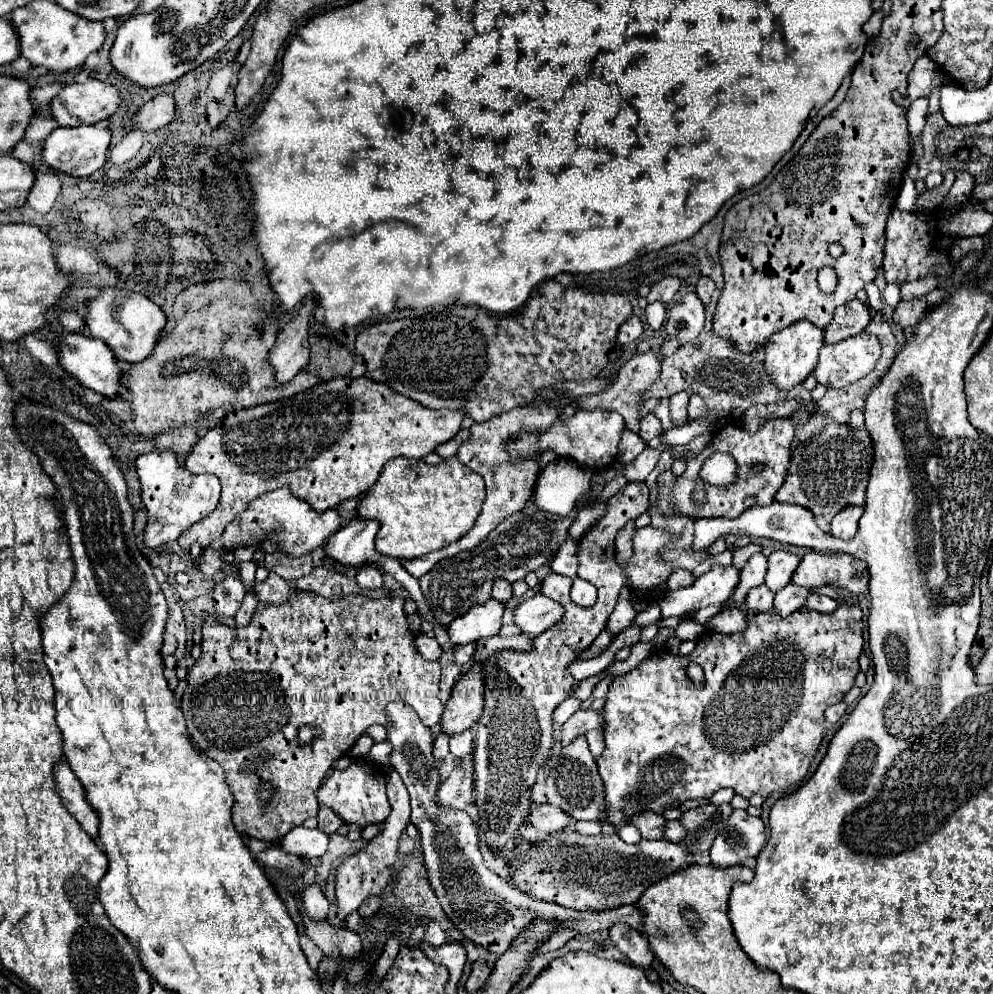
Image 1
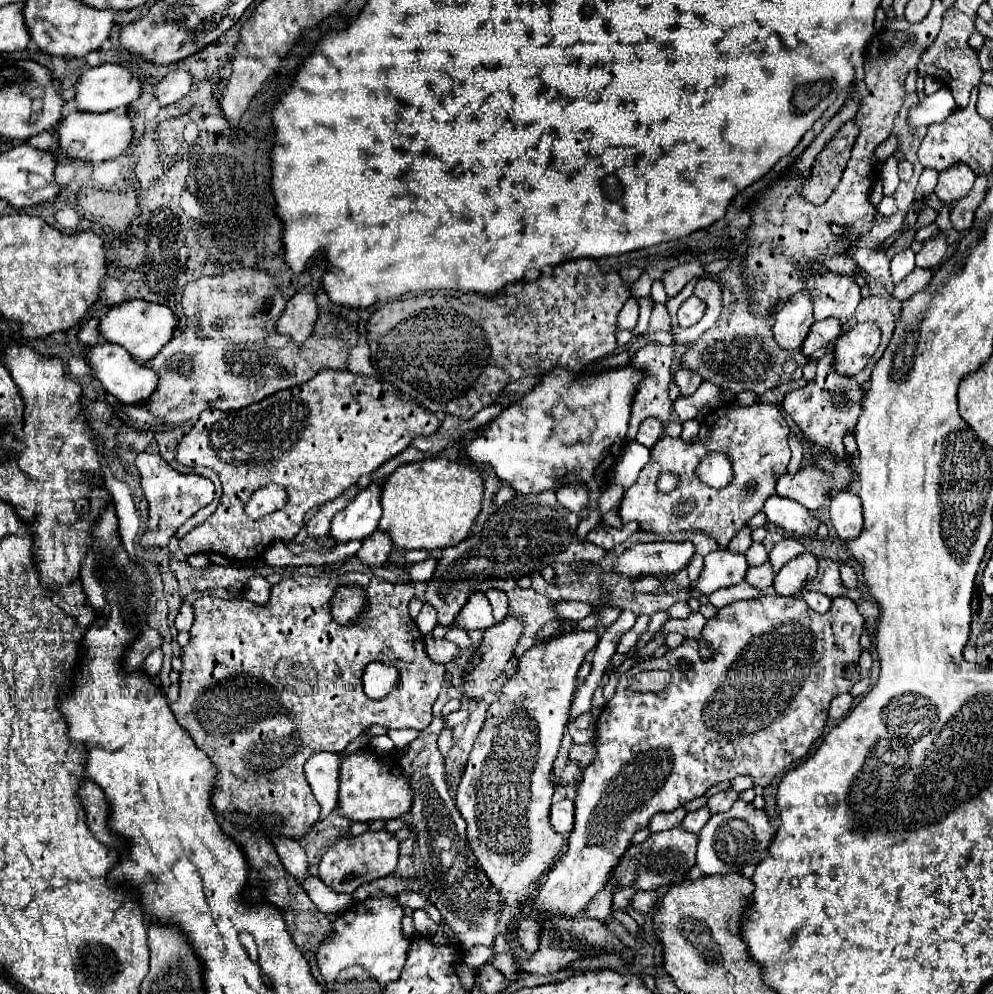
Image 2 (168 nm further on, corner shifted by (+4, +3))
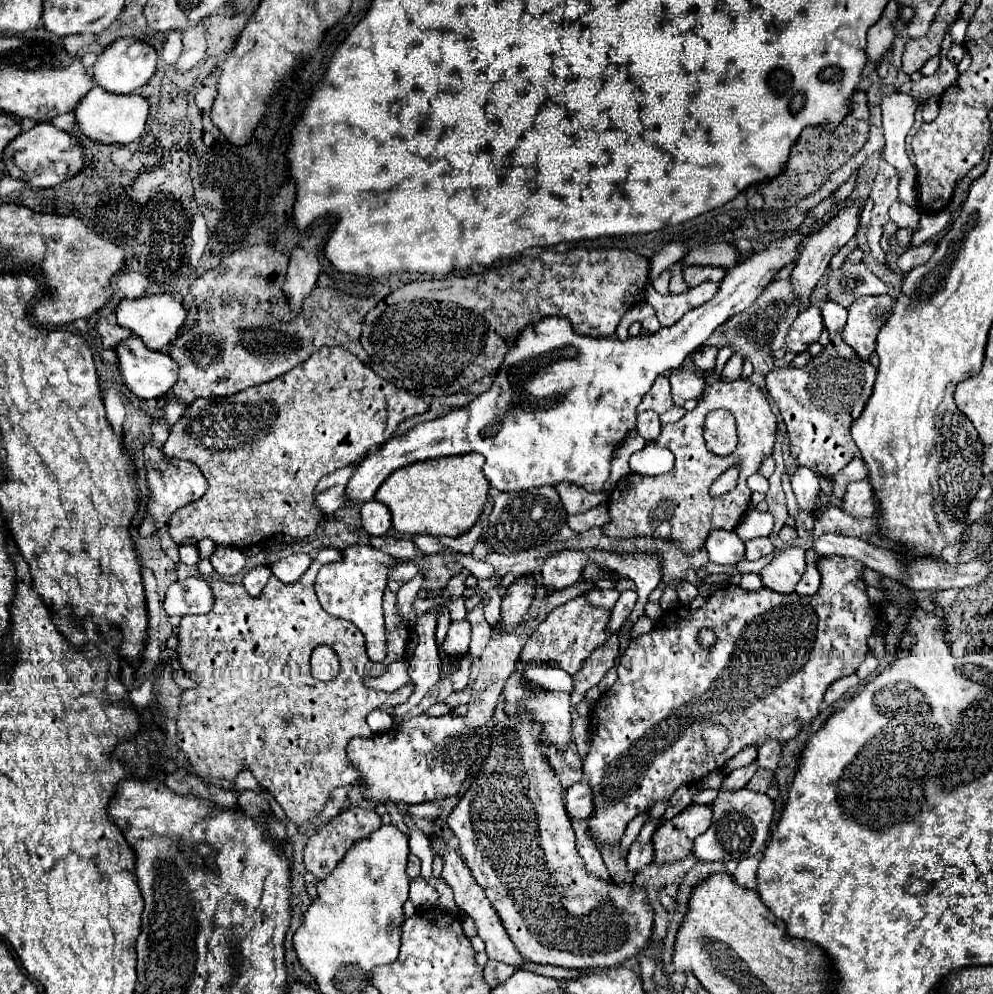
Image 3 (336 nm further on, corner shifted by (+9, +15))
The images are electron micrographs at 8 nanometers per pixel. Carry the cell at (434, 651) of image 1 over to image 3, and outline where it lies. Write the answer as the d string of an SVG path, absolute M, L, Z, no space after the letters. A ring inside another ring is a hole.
M462 619L462 621L452 621L446 641L444 641L444 655L450 661L450 657L456 655L464 655L468 653L468 645L470 645L470 621Z

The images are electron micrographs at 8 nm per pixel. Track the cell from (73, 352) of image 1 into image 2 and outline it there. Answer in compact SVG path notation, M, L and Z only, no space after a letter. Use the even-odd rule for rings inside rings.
M115 343L87 345L85 357L89 359L89 367L91 367L95 379L103 385L103 389L109 395L117 397L117 401L123 403L123 405L145 403L157 387L157 373L153 369L149 369L147 365L139 365L123 347L119 347Z

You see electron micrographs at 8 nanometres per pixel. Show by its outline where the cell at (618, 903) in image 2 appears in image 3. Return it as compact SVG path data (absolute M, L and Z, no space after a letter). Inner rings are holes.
M646 821L640 835L628 849L628 871L638 873L642 867L652 863L652 833L656 831L660 821Z

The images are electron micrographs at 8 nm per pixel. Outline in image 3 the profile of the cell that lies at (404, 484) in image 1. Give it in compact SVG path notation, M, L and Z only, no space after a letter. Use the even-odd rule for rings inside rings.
M478 453L414 463L394 471L380 485L374 499L388 505L392 525L400 533L458 537L476 525L486 505L490 483L482 473L482 465L484 457Z

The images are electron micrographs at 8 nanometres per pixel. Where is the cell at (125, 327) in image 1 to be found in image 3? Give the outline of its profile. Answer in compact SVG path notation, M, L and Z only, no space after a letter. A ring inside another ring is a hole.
M148 295L142 299L124 299L116 309L118 325L130 329L136 337L144 341L148 349L160 351L172 343L184 329L186 309L182 307L182 295Z

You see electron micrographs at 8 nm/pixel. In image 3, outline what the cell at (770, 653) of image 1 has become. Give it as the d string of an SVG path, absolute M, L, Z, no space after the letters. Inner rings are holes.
M824 557L818 564L821 575L820 591L812 597L798 597L798 593L782 595L776 591L770 591L766 587L758 591L744 591L738 585L730 585L726 591L716 591L712 597L708 597L698 609L692 609L688 605L676 605L672 611L664 613L664 617L656 623L656 627L646 633L638 635L630 641L628 649L624 655L618 659L618 681L598 699L592 715L590 715L590 753L584 759L584 773L588 777L590 787L594 789L594 803L596 811L590 817L590 835L600 837L604 843L618 843L620 837L624 835L626 825L648 805L654 805L658 799L670 799L672 793L684 785L684 783L696 783L702 777L706 777L712 771L718 771L724 767L724 763L734 757L738 751L742 751L746 745L764 745L766 739L778 739L778 741L788 741L798 735L802 725L810 725L812 719L818 715L824 693L828 685L840 677L856 673L860 663L864 661L868 653L868 637L872 635L876 627L876 618L880 615L876 605L870 603L866 595L866 583L862 577L864 565L856 559L844 559L844 557ZM702 629L712 629L716 633L716 643L710 649L704 649L698 643L698 633Z

